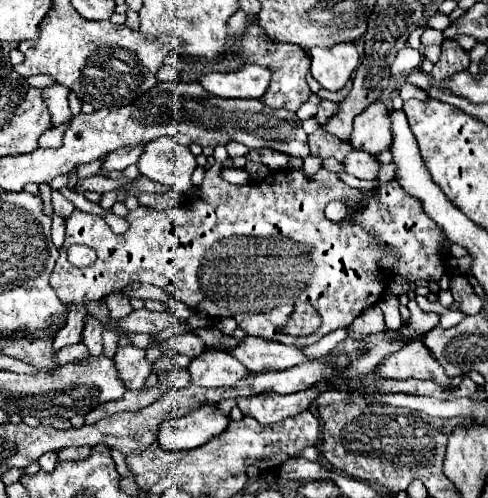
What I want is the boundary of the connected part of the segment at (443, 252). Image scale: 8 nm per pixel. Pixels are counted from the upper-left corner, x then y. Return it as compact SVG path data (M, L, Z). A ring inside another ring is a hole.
M214 163L206 171L203 179L204 195L200 199L164 211L148 207L132 209L126 215L130 227L122 235L112 233L102 217L74 209L70 217L66 217L66 241L60 247L60 257L50 275L50 285L54 287L58 299L64 305L82 305L86 301L104 299L134 281L150 283L164 289L168 297L186 303L196 313L210 317L232 315L240 329L244 329L248 335L280 339L288 345L306 345L300 337L284 335L284 331L280 331L280 327L288 323L288 315L292 315L296 299L304 299L304 303L312 303L312 307L316 307L322 325L318 331L314 331L314 337L320 341L330 331L352 325L352 321L364 309L376 305L384 295L384 281L390 275L400 275L408 283L420 279L438 281L450 267L452 255L448 251L448 239L440 235L440 227L436 227L436 223L432 223L432 219L420 211L420 199L408 195L408 191L402 191L402 187L394 181L380 183L376 193L368 197L362 191L348 187L342 179L338 179L336 173L324 167L312 177L302 173L302 169L278 171L268 175L268 179L250 185L232 185L220 177L220 171L222 163ZM332 199L356 199L360 207L348 207L350 217L340 223L332 223L324 215L324 207ZM74 243L88 245L98 253L94 265L84 269L70 265L66 251ZM388 253L398 257L392 269L382 267L382 257Z

